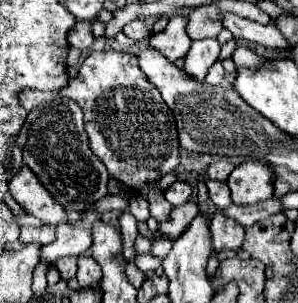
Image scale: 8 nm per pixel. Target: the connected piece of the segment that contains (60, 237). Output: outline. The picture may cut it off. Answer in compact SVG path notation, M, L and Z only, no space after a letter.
M85 209L85 217L79 223L59 225L57 239L53 243L41 247L39 259L53 265L59 257L85 253L91 247L91 225L97 219L99 219L99 215L95 211Z

